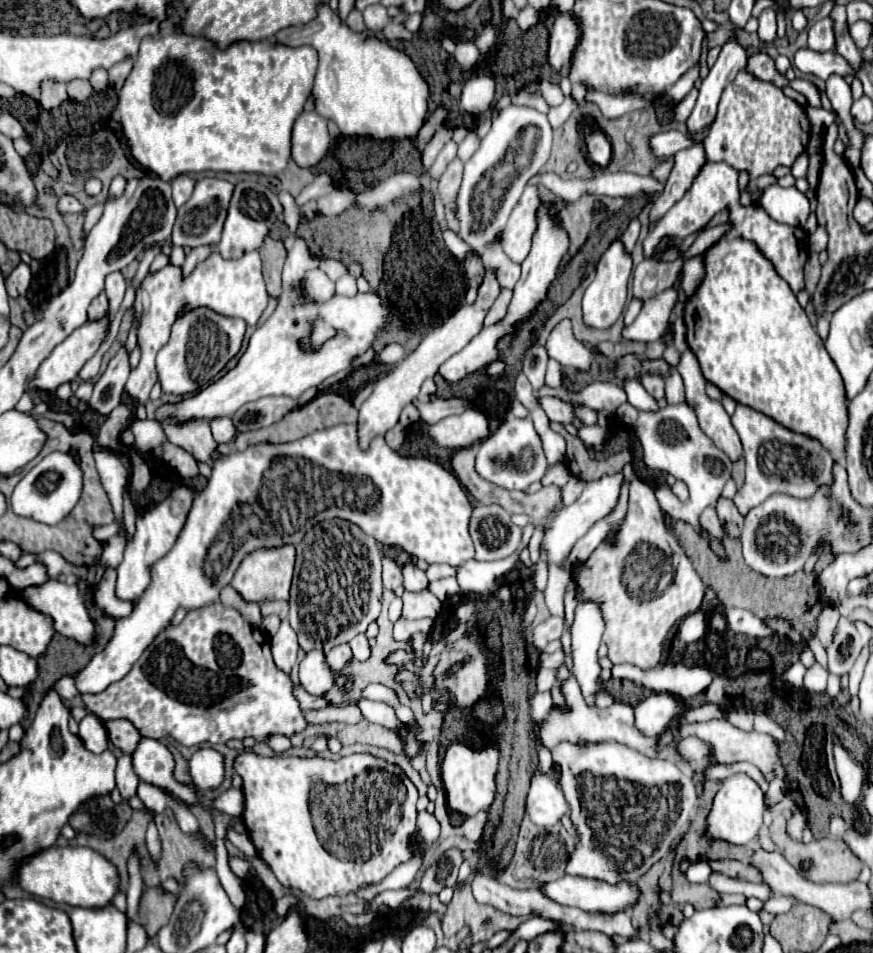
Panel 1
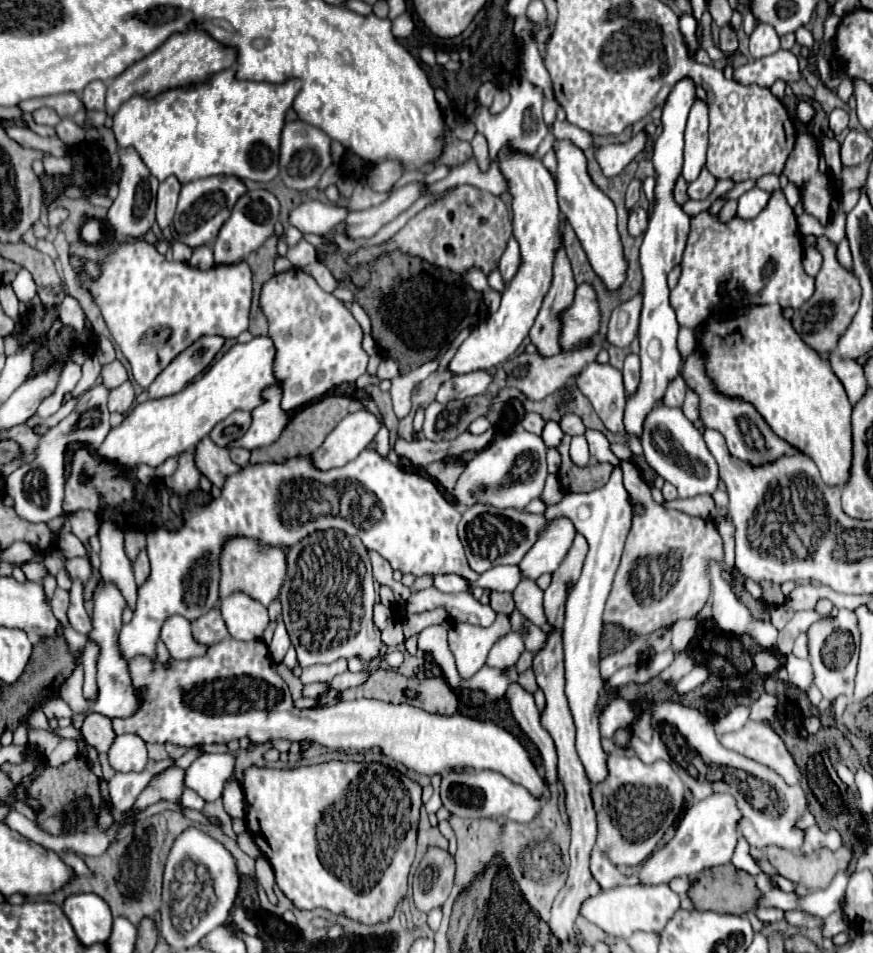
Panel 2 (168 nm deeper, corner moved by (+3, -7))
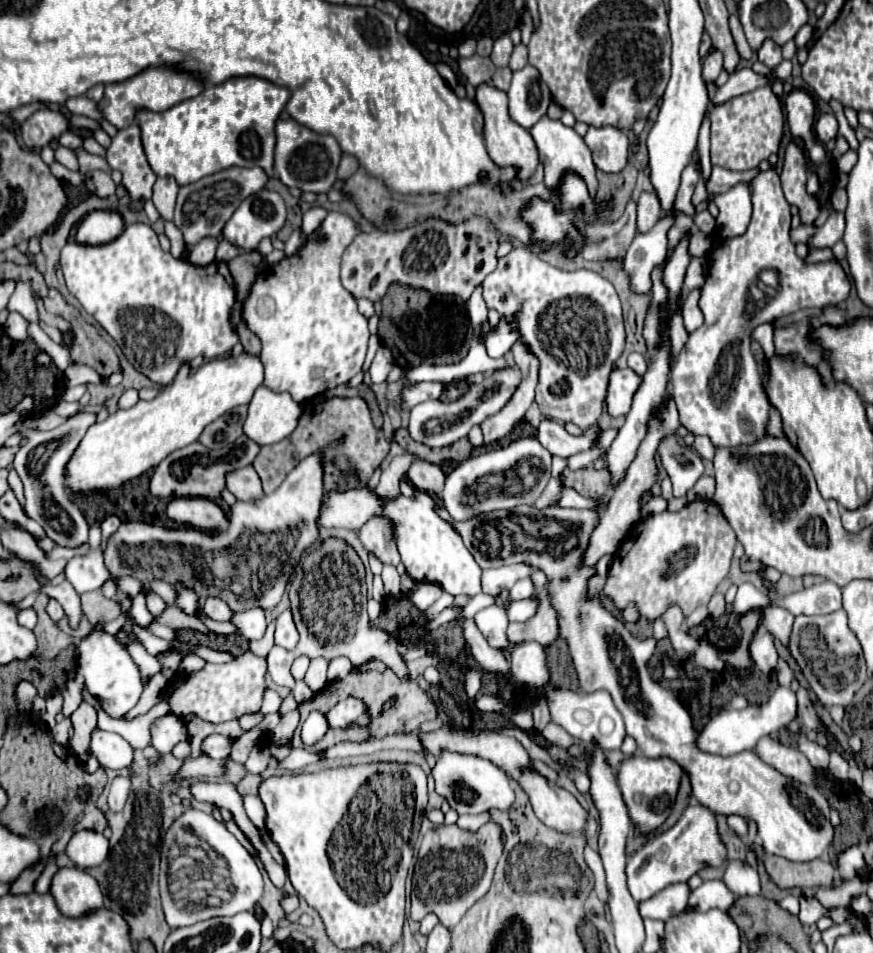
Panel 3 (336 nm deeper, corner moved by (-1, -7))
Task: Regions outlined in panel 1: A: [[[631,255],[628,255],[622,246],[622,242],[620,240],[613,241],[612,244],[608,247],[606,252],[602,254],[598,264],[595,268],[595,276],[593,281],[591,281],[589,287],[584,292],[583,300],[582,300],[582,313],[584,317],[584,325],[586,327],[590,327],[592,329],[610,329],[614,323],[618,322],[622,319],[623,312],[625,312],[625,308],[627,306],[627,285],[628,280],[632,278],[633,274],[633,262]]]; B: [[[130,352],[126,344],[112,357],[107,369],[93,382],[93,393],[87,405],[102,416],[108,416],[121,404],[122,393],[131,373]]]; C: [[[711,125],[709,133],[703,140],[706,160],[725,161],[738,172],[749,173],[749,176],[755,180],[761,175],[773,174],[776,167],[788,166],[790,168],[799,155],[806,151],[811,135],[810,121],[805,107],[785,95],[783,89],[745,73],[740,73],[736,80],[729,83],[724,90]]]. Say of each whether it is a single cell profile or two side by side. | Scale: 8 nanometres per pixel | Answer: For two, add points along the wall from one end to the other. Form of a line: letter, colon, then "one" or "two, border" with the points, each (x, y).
A: one
B: one
C: one

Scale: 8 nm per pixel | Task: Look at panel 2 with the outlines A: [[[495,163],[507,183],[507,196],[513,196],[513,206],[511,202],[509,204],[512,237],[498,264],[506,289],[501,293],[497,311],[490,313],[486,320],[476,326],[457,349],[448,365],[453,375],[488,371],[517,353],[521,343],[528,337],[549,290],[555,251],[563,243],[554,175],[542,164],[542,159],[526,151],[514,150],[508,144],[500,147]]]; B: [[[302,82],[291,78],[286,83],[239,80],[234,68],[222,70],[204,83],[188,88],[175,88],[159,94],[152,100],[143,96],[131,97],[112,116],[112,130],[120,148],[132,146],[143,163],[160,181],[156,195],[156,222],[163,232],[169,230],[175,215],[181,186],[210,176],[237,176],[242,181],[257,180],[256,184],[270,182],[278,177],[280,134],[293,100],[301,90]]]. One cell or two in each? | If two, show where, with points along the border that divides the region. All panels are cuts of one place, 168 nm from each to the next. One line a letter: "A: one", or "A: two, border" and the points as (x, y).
A: two, border (511, 237), (519, 246), (521, 264), (507, 285)
B: two, border (160, 182), (168, 175), (174, 175), (181, 185)

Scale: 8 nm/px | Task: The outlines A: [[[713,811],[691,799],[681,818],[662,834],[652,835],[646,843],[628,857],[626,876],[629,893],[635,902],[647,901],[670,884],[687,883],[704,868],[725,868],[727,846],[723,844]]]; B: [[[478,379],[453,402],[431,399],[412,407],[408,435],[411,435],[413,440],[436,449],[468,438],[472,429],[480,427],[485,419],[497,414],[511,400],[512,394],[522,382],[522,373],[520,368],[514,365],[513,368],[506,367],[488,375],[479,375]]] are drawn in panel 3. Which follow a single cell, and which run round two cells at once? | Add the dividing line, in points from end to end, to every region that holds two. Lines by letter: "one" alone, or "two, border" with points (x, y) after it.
A: one
B: one

